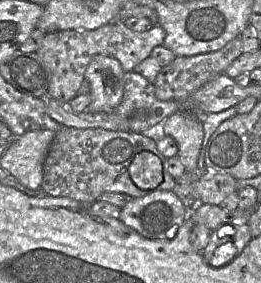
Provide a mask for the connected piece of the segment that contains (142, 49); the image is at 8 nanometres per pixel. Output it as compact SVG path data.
M118 18L113 23L118 25L124 37L113 57L120 62L125 72L134 71L138 64L151 56L155 47L163 45L166 37L166 32L160 25L152 27L150 32L135 32Z

